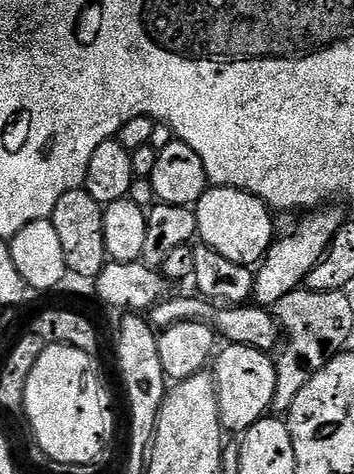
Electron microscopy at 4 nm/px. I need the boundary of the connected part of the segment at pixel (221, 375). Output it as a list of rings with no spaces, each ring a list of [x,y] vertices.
[[[226,344],[224,348],[222,353],[220,350],[216,354],[211,365],[213,381],[217,385],[221,428],[226,434],[244,435],[256,421],[261,420],[273,408],[277,363],[270,354],[255,351],[255,347]]]

